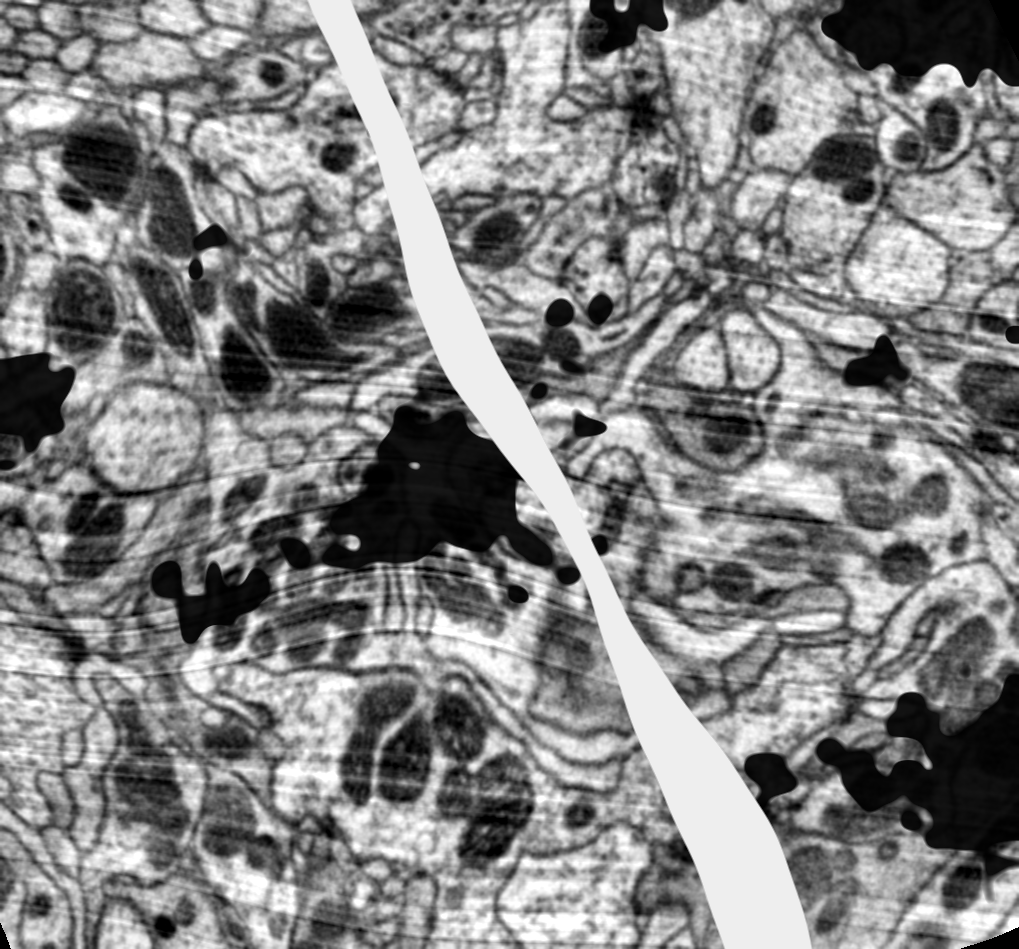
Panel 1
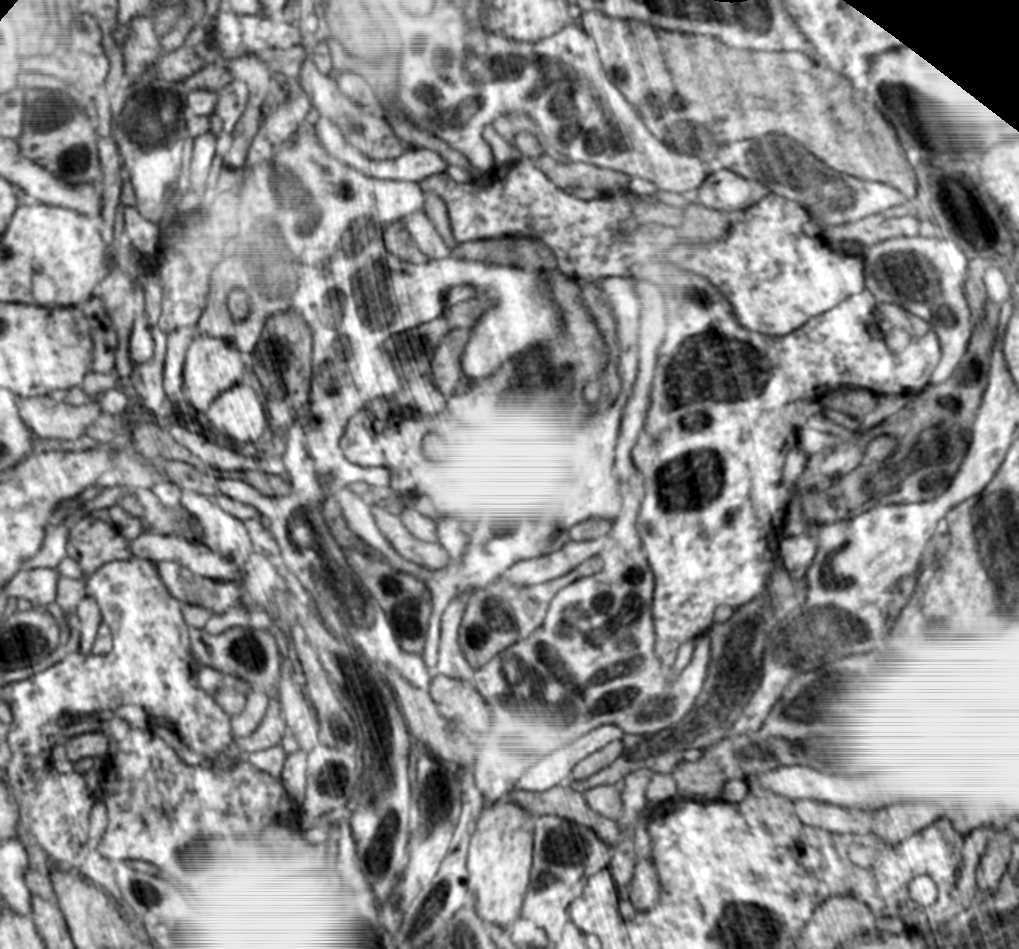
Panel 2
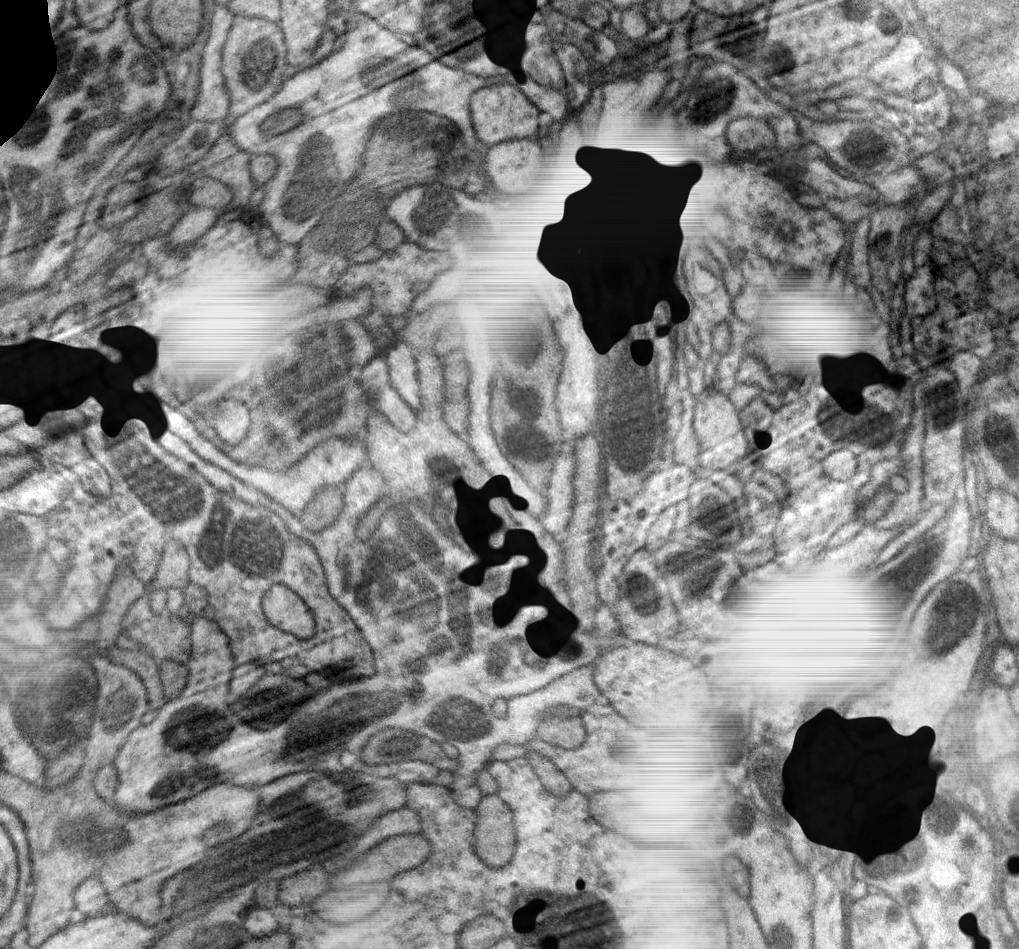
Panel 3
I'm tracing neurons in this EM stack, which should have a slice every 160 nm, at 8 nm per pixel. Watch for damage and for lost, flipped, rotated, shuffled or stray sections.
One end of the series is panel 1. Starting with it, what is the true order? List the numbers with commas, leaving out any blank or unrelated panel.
1, 2, 3

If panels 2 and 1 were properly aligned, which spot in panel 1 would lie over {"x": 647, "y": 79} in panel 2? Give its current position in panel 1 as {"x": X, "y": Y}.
{"x": 872, "y": 867}

